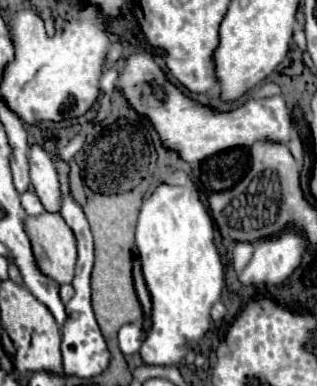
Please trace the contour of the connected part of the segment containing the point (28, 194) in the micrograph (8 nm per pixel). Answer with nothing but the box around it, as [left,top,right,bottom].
[22,190,44,216]

